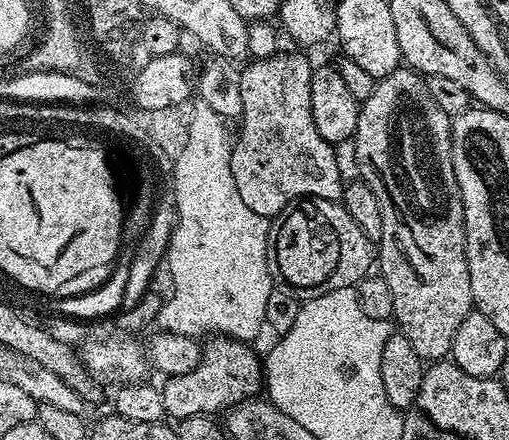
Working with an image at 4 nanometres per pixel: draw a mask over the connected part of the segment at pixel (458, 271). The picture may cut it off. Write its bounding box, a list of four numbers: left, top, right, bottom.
[354,66,475,361]

